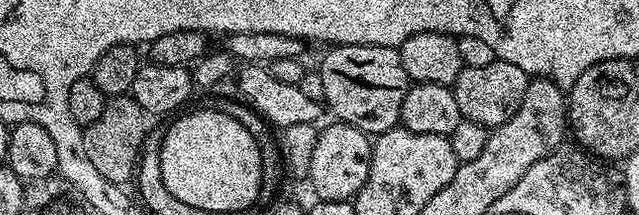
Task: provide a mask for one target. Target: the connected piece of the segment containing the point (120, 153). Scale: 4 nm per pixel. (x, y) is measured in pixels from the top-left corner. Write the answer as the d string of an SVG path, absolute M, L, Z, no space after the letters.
M130 95L111 98L102 116L95 123L83 126L86 156L94 163L94 171L98 171L102 179L110 179L110 183L127 186L128 180L131 182L137 176L144 141L154 133L152 121L153 113L146 111L146 107L138 107Z

